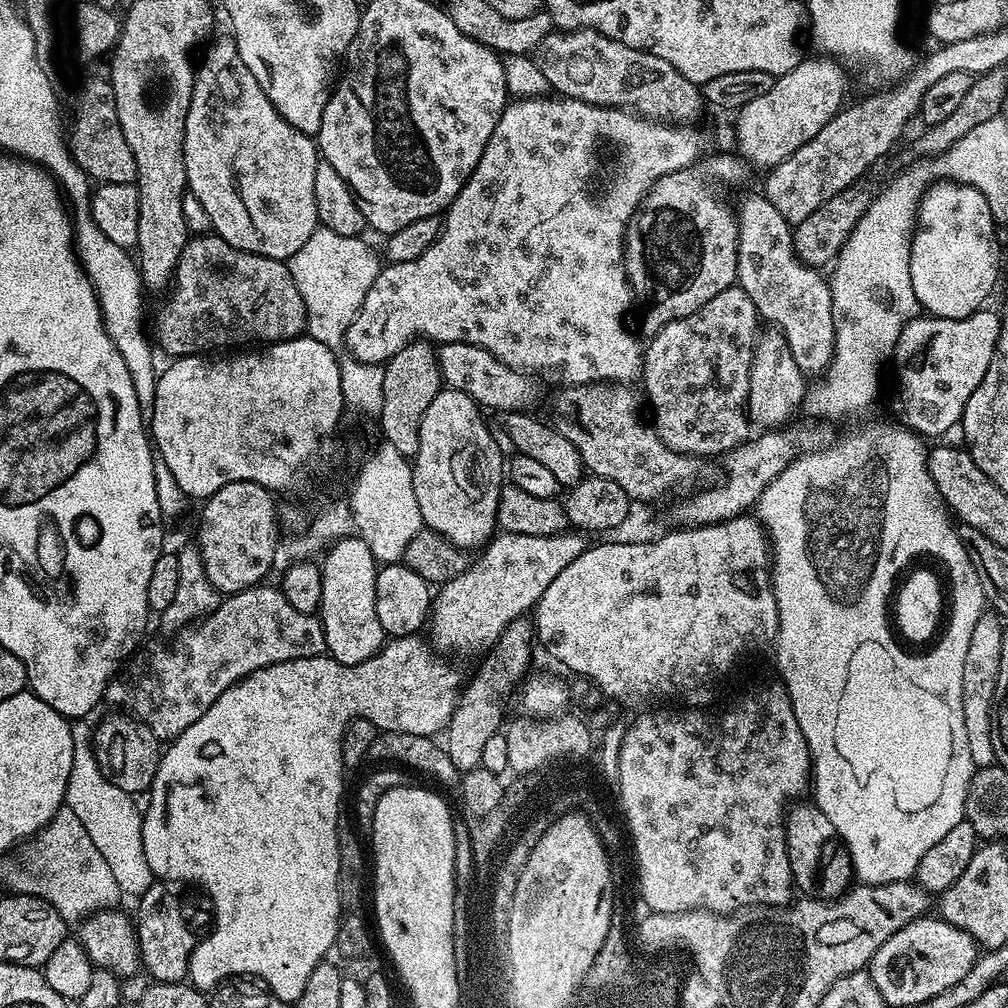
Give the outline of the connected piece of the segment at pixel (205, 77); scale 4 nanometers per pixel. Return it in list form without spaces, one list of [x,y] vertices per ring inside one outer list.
[[[231,35],[218,37],[205,50],[204,57],[199,57],[184,123],[187,191],[210,214],[211,231],[238,250],[285,262],[291,260],[320,224],[314,202],[314,174],[320,159],[315,139],[284,120],[262,86],[258,86],[258,78],[246,70],[246,62],[242,62]]]

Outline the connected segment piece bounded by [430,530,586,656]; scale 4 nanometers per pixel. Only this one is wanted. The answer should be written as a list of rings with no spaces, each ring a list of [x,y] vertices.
[[[565,530],[549,536],[509,532],[493,535],[477,555],[481,555],[477,560],[473,559],[465,571],[457,577],[439,585],[430,613],[430,628],[432,624],[430,643],[433,649],[440,654],[453,652],[456,656],[464,656],[467,652],[483,653],[491,649],[500,639],[507,624],[531,613],[542,598],[542,594],[546,594],[546,586],[550,586],[550,582],[554,582],[554,578],[558,578],[558,574],[562,574],[562,570],[566,570],[566,566],[570,566],[570,562],[574,562],[574,558],[578,558],[578,554],[584,552],[586,541],[583,538],[585,539],[576,530]]]

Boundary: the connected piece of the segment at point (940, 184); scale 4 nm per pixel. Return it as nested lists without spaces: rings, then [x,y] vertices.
[[[937,180],[931,186],[925,188],[923,196],[916,210],[916,222],[912,233],[912,245],[910,246],[910,282],[914,286],[916,303],[929,316],[938,318],[966,318],[970,314],[981,311],[988,300],[988,295],[996,288],[996,279],[1000,276],[1000,240],[996,237],[998,222],[992,217],[990,206],[986,202],[984,195],[974,186],[969,184],[957,184],[954,180]]]

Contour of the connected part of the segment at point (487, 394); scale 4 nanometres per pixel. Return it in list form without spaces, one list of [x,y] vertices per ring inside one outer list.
[[[454,342],[439,345],[436,361],[440,367],[440,379],[454,390],[462,390],[462,394],[470,394],[481,409],[497,408],[500,414],[509,412],[528,412],[540,400],[540,388],[527,372],[519,372],[517,368],[506,366],[494,354],[482,350],[473,344]]]

